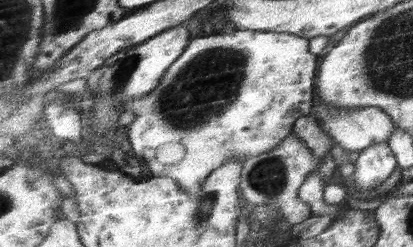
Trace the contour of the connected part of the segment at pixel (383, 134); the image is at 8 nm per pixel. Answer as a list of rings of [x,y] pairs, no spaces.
[[[318,102],[316,107],[320,119],[324,121],[325,132],[329,132],[348,152],[363,151],[374,144],[389,142],[396,132],[394,118],[377,106],[338,111]]]

